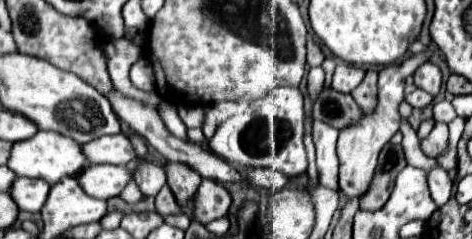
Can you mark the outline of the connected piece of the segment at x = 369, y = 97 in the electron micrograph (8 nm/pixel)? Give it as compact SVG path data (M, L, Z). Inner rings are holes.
M367 70L363 82L351 92L351 96L355 98L355 102L359 104L363 114L371 114L377 106L377 72Z

